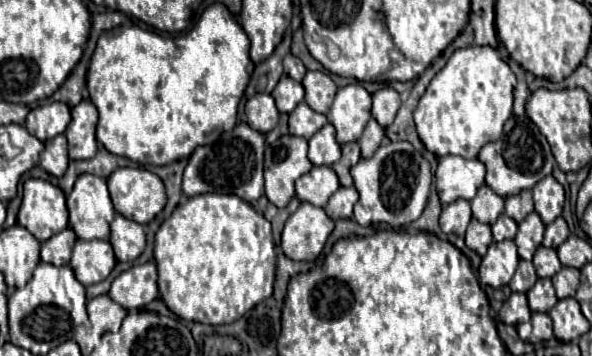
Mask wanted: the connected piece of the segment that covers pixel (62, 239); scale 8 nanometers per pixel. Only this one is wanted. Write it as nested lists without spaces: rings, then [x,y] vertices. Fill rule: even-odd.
[[[71,228],[61,230],[59,234],[55,234],[53,238],[45,240],[41,244],[41,260],[55,264],[55,266],[67,264],[69,258],[71,258],[71,250],[73,250],[75,240],[77,240],[77,236]]]

